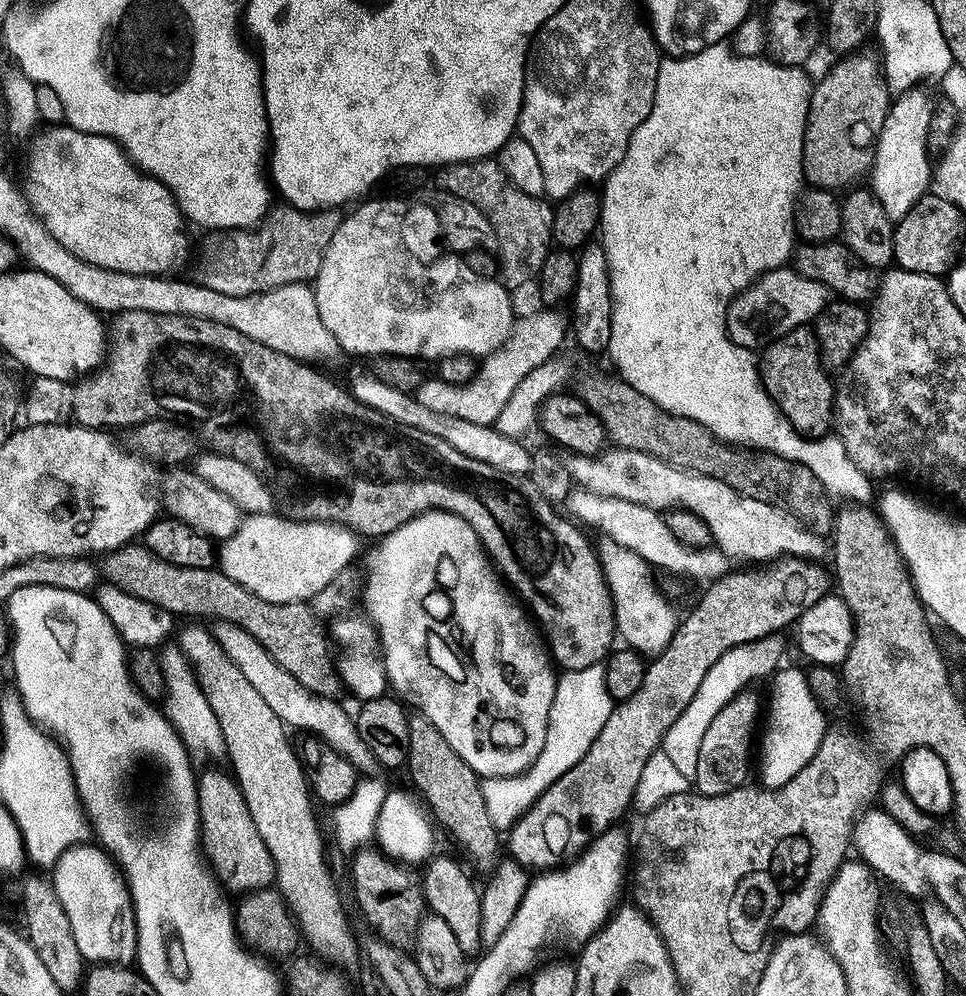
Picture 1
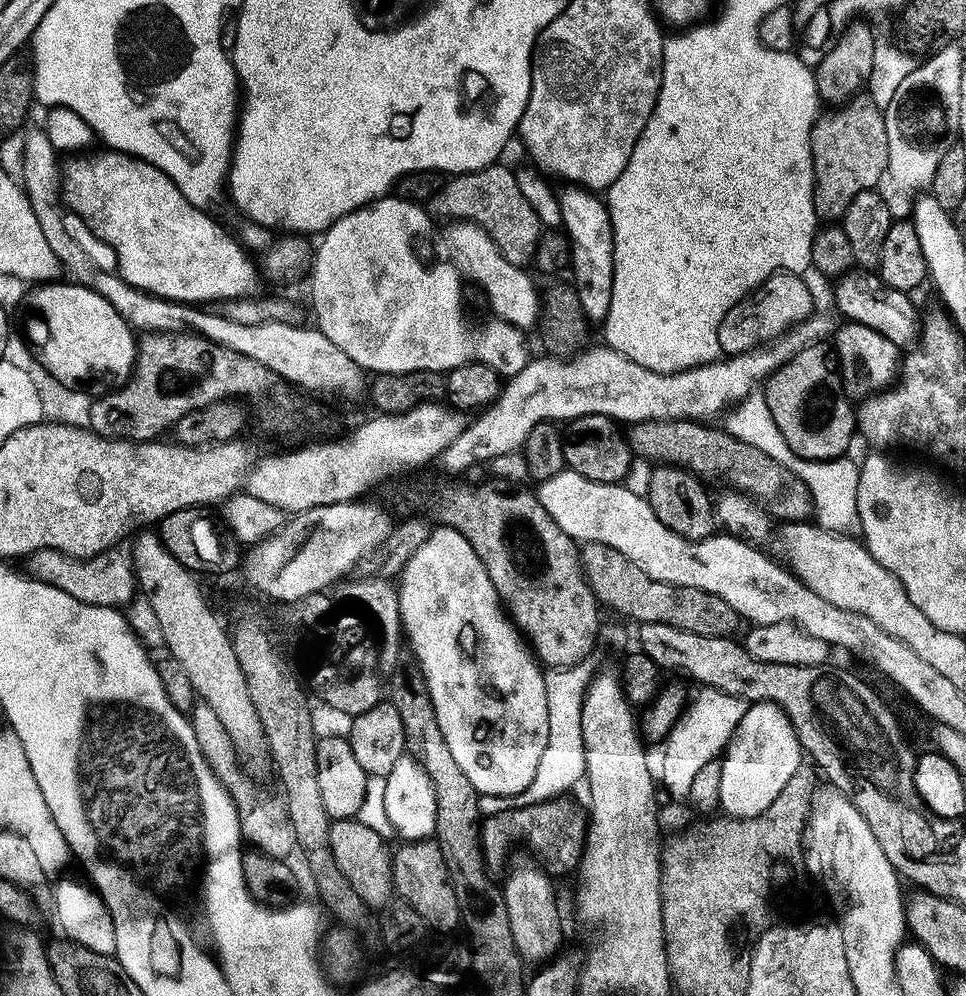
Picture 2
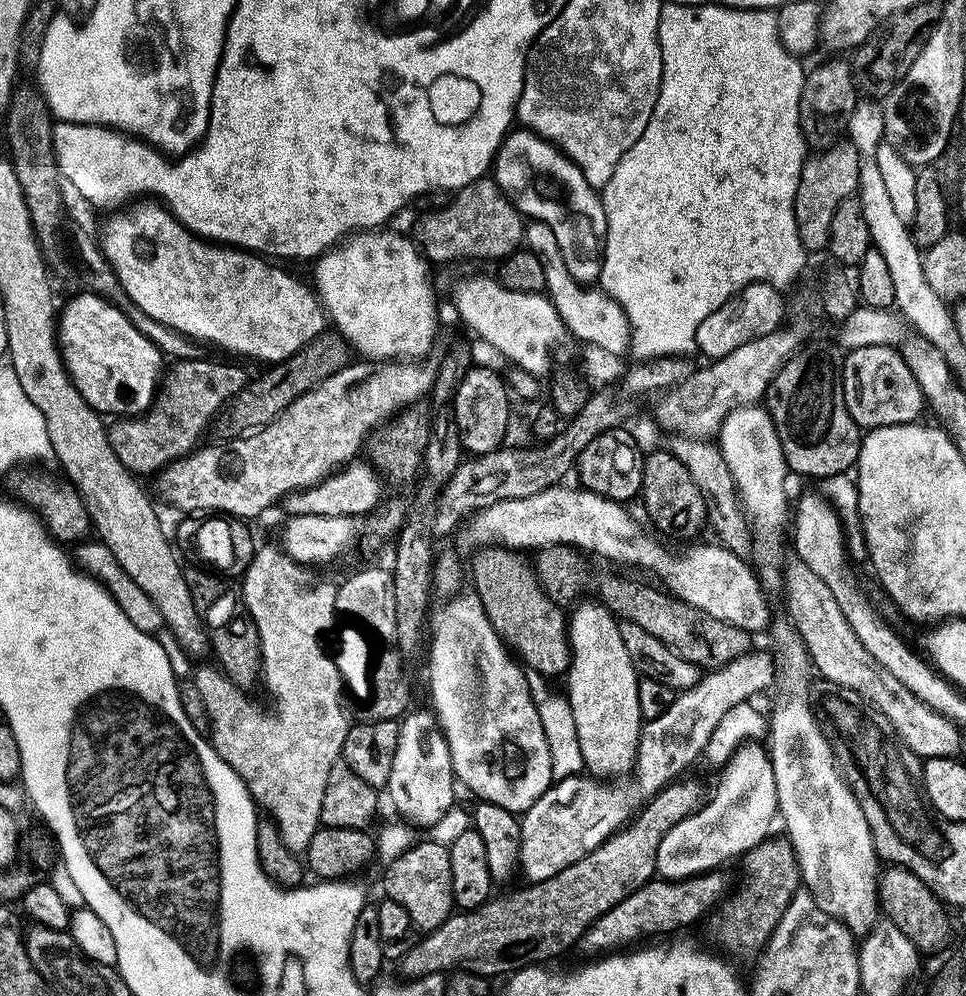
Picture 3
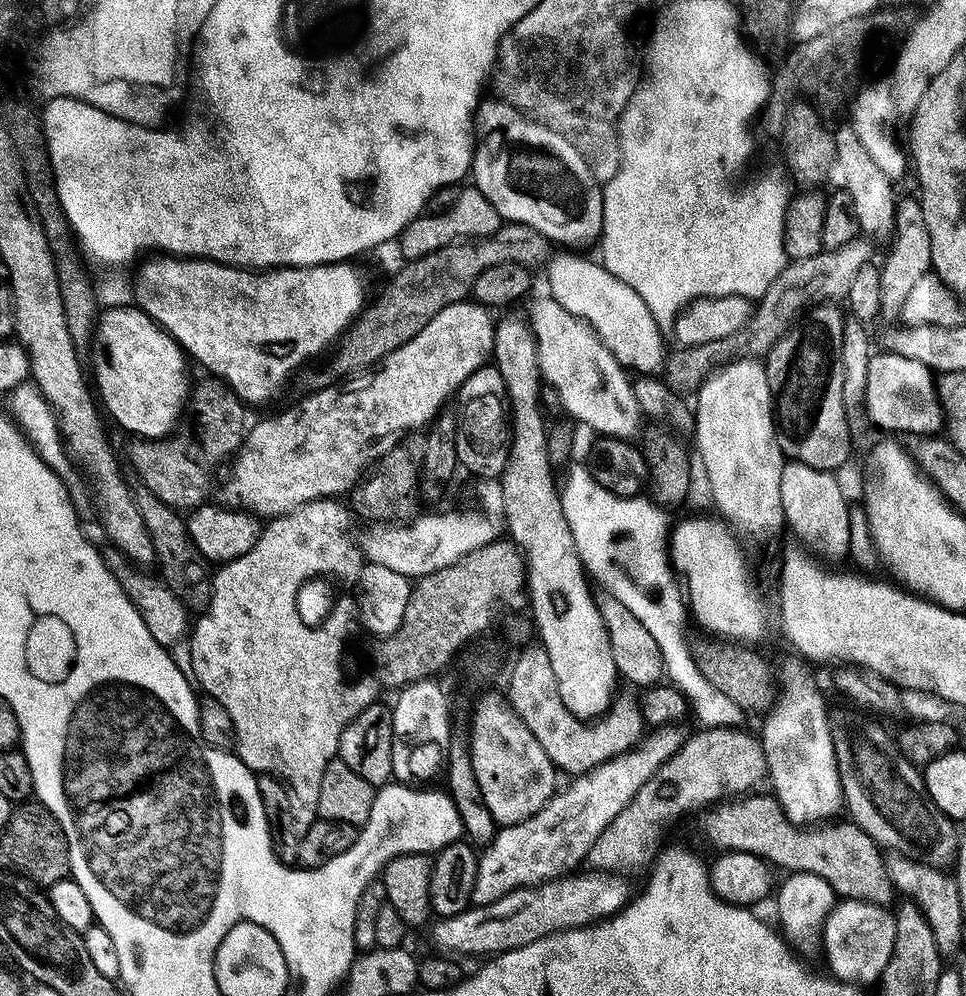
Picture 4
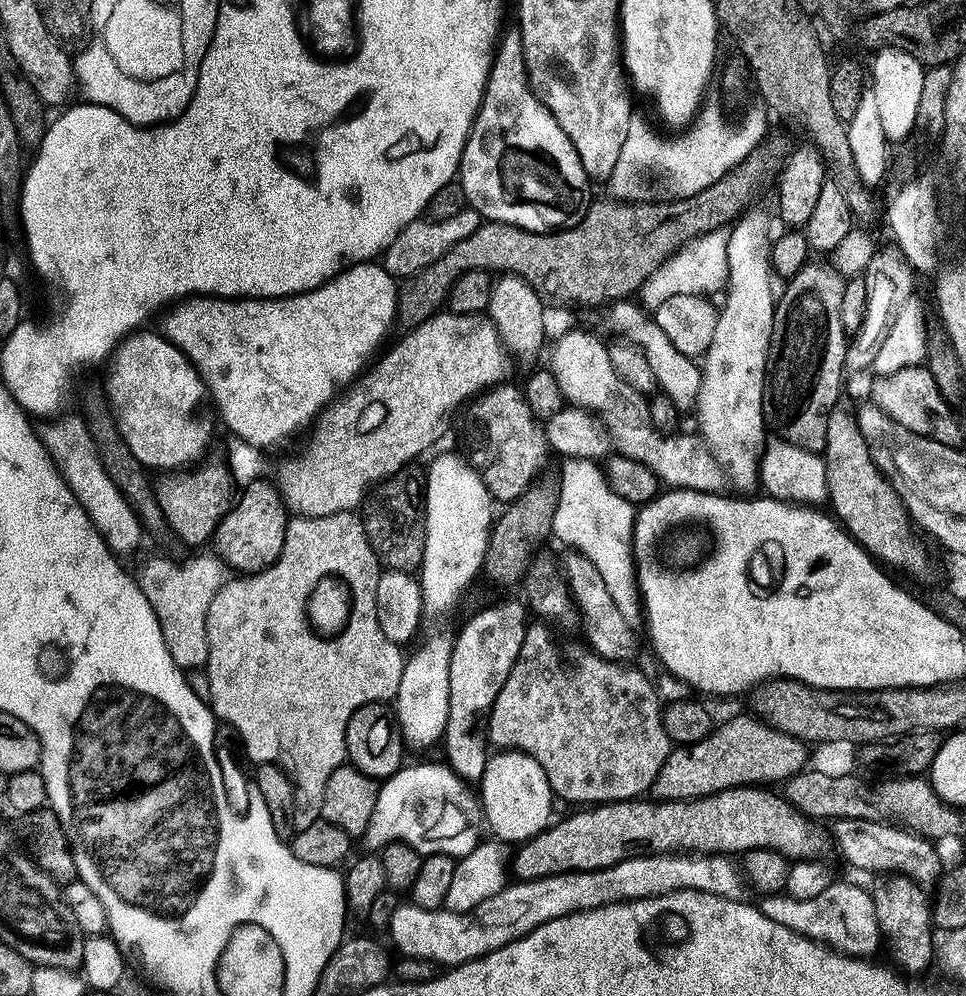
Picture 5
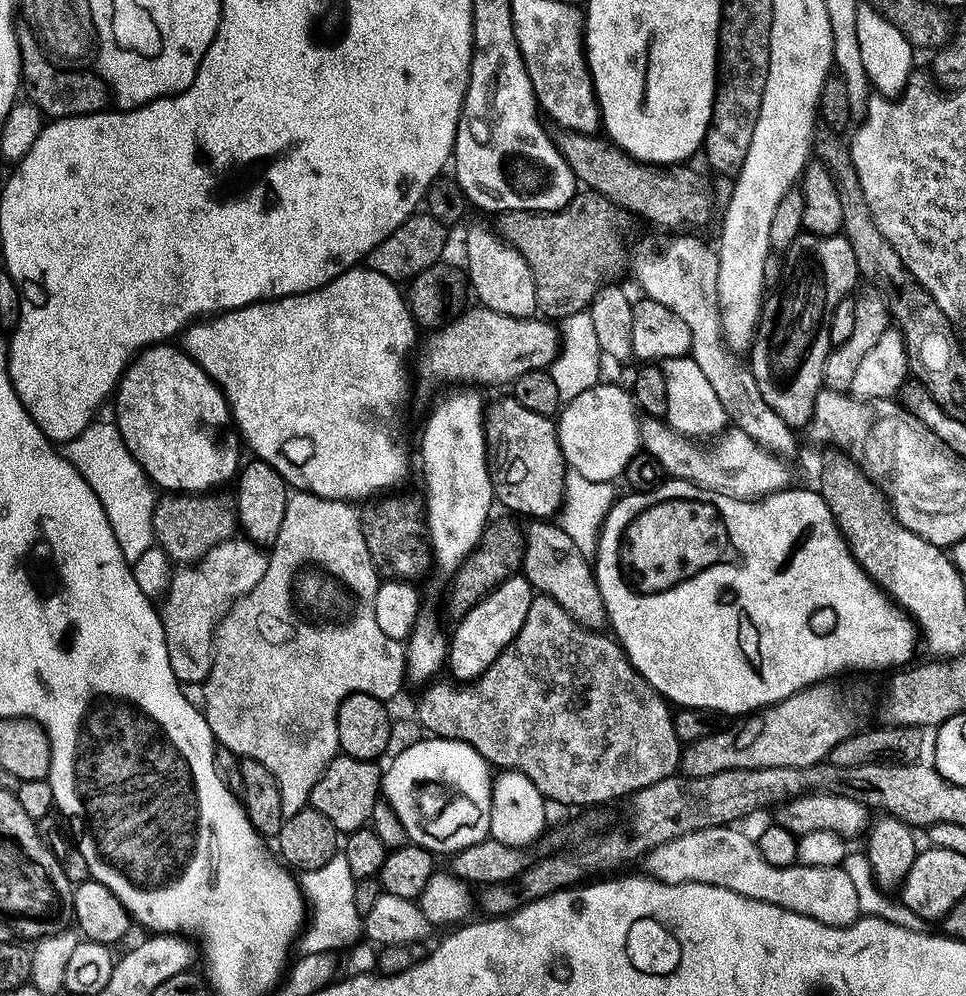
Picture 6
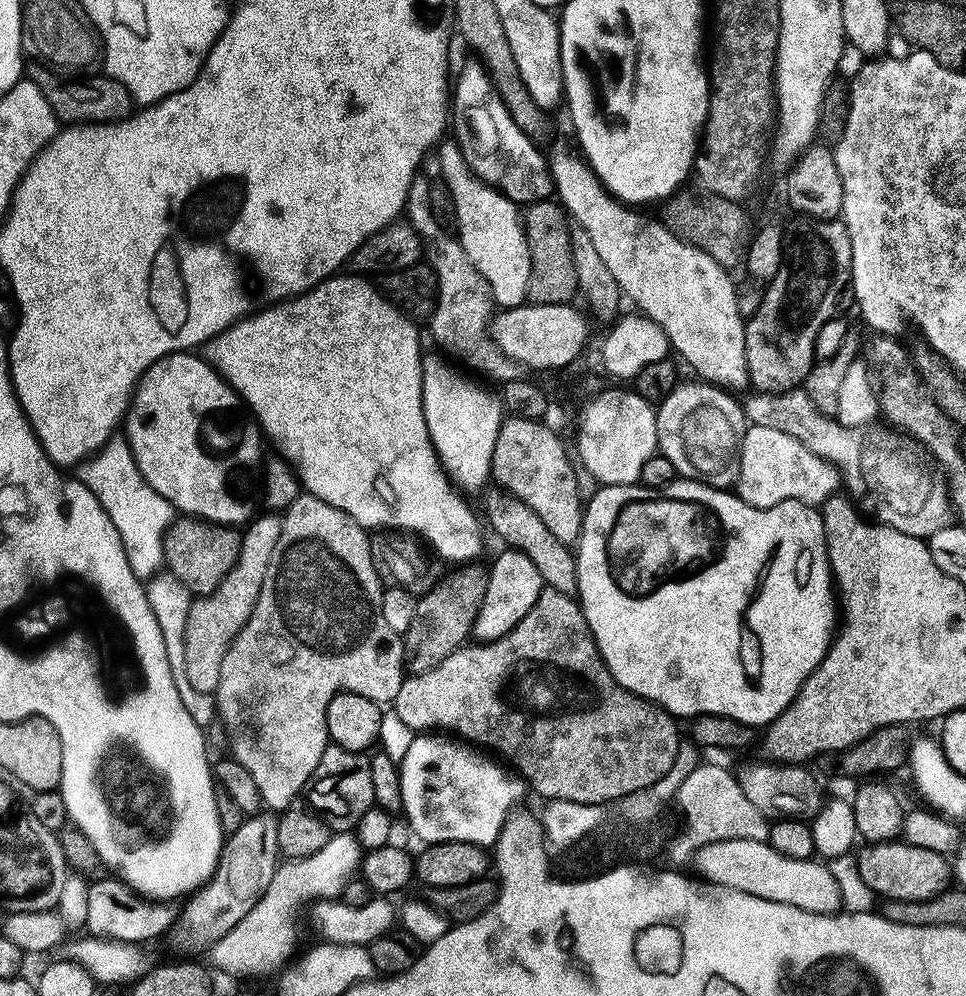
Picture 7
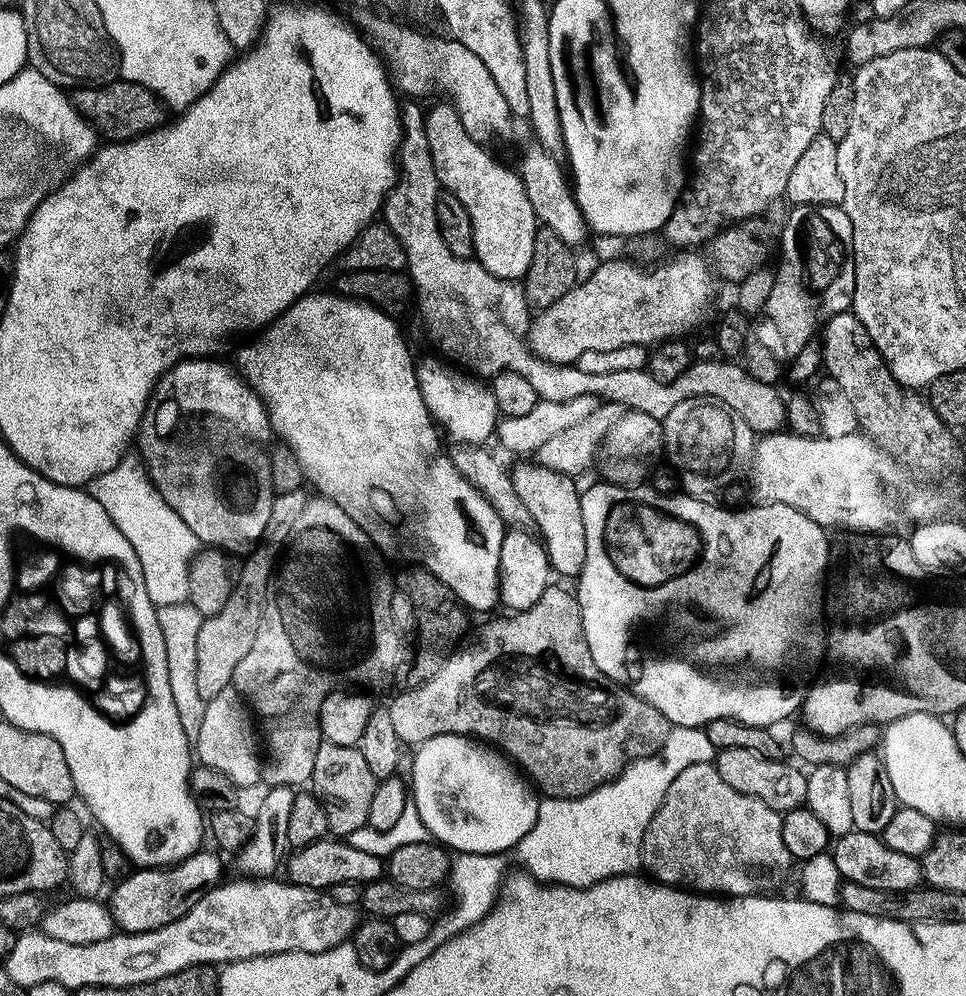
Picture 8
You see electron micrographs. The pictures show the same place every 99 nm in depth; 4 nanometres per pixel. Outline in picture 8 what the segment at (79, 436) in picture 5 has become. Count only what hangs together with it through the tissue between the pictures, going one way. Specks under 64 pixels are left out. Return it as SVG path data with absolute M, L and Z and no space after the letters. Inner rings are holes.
M128 451L114 470L106 470L106 474L98 474L98 478L92 480L90 491L93 498L102 502L102 510L110 514L114 526L126 534L126 542L134 546L134 554L138 554L138 562L142 562L146 594L150 594L152 603L159 606L187 601L190 566L202 545L194 530L178 518L154 486L143 455L136 453L135 456L135 451Z

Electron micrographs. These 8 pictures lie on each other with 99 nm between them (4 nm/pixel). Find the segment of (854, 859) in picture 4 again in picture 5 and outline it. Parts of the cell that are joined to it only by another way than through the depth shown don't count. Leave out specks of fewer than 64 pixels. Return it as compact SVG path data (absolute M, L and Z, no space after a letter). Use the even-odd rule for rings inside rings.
M743 786L722 789L720 792L714 792L709 796L701 796L699 798L691 798L685 800L661 799L660 804L651 804L648 798L635 798L629 800L616 800L612 803L597 803L595 806L584 806L579 810L572 810L565 820L553 823L551 826L537 831L527 842L521 843L520 848L515 850L510 860L510 868L516 871L515 879L521 880L540 880L543 876L555 876L562 872L601 872L603 868L609 868L631 856L639 856L641 854L733 854L732 852L747 853L753 848L766 848L772 852L778 852L788 860L804 860L814 856L818 846L822 842L822 838L817 830L818 827L813 821L801 815L799 811L791 803L789 803L783 795L772 793L768 788L762 786Z

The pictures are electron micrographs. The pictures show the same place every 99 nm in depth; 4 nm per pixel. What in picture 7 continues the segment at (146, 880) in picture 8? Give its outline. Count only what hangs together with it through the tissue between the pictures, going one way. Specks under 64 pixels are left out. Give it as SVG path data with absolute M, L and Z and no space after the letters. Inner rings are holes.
M96 878L89 883L87 915L84 924L87 935L97 940L117 940L127 944L147 945L147 940L156 940L168 931L173 931L178 920L175 903L150 900L135 892L119 878Z

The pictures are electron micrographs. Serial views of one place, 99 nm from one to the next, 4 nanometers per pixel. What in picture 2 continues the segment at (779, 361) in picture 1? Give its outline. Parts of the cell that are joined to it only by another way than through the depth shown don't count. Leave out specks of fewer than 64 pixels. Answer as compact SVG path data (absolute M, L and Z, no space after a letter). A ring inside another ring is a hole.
M827 343L807 344L793 353L763 381L762 391L774 426L782 430L786 446L803 460L834 460L845 455L852 435L857 435L853 401L844 392L838 361Z

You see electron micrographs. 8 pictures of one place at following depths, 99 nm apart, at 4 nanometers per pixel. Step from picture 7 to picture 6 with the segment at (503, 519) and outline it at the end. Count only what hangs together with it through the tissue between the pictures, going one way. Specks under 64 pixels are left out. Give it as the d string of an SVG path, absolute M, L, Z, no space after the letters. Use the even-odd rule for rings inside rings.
M532 522L529 528L523 529L524 535L524 557L522 575L532 583L533 589L541 596L552 596L570 618L574 618L583 628L600 630L605 627L608 615L604 609L600 591L596 585L596 576L589 557L584 556L581 550L575 546L573 539L566 534L559 523L556 522Z

